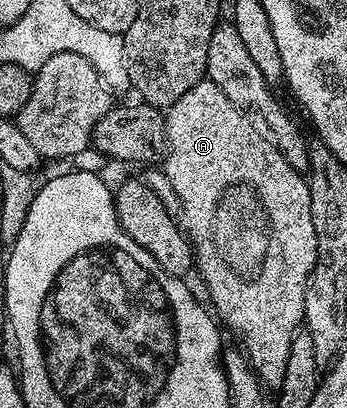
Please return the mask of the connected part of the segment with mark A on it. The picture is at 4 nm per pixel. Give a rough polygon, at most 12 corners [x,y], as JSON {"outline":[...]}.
{"outline":[[203,78],[162,171],[215,315],[279,390],[307,179]]}

